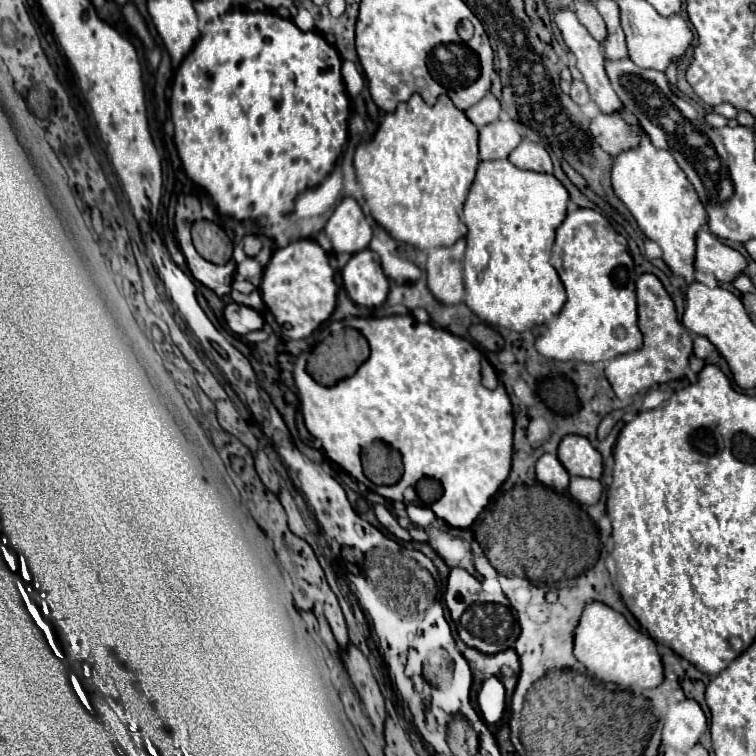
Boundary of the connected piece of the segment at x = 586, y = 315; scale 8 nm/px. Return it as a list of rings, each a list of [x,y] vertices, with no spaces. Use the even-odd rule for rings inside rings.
[[[590,208],[568,212],[556,230],[552,262],[566,286],[568,300],[560,314],[548,322],[546,334],[536,340],[536,348],[542,356],[554,360],[604,362],[642,346],[634,260],[616,240],[610,222],[600,212]]]

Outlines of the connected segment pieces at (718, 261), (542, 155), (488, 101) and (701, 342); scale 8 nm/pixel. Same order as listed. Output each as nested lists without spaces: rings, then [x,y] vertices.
[[[706,226],[698,232],[696,244],[696,270],[712,272],[720,282],[734,282],[744,274],[748,260],[736,248],[720,242]]]
[[[522,140],[514,148],[514,152],[508,156],[508,160],[522,170],[534,170],[534,172],[546,172],[546,174],[552,174],[552,170],[554,170],[548,150],[542,148],[542,144],[530,144],[526,140]]]
[[[488,92],[478,104],[474,104],[466,110],[466,116],[470,122],[474,122],[478,128],[482,128],[482,126],[498,120],[500,112],[502,112],[502,106],[500,106],[498,98]]]
[[[698,336],[696,340],[694,340],[694,354],[698,356],[698,358],[708,358],[708,354],[714,350],[714,344],[708,340],[708,338],[704,338],[704,336]]]

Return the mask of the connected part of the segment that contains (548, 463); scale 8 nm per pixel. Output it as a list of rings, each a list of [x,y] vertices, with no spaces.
[[[542,454],[535,464],[537,480],[545,486],[550,486],[554,490],[566,490],[570,476],[562,462],[554,454]]]

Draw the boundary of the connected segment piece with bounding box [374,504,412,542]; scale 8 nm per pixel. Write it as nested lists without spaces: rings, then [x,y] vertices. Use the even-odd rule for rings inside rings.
[[[376,504],[374,506],[374,510],[376,510],[376,516],[378,516],[378,520],[380,520],[380,524],[388,530],[388,532],[392,532],[396,538],[400,538],[400,540],[412,540],[412,536],[410,536],[410,532],[406,530],[406,528],[402,528],[398,522],[396,522],[396,516],[388,510],[388,508],[384,508],[384,506],[380,506],[380,504]]]

